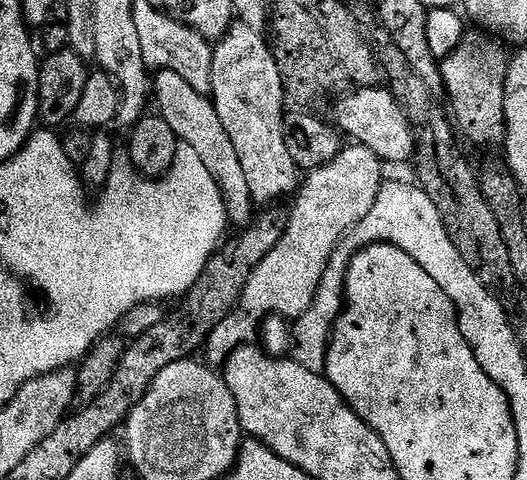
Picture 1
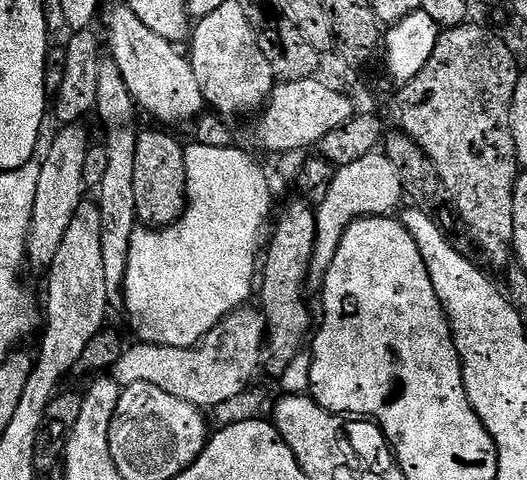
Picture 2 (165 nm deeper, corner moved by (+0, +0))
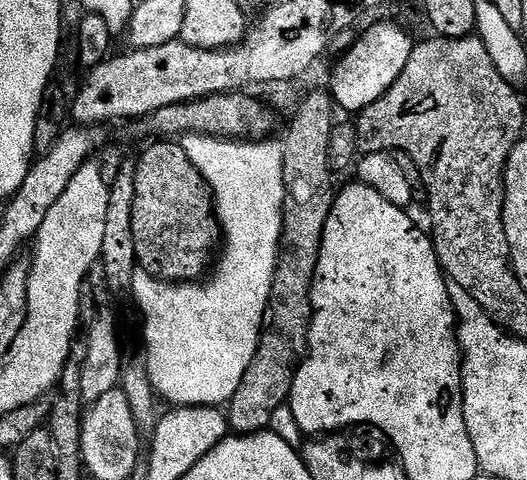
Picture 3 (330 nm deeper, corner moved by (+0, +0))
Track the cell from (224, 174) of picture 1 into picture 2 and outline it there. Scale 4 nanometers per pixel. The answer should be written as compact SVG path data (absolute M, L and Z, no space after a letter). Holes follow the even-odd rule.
M120 2L109 10L106 44L107 47L108 44L112 47L110 59L118 66L126 82L126 90L130 90L130 94L136 100L137 109L144 111L145 108L150 115L158 120L165 120L168 124L184 124L187 120L195 121L205 111L204 95L198 86L198 78L194 78L191 59L185 53L183 56L177 45L172 44L166 38L158 38L158 34L154 34L154 30L149 30L139 20L138 14L134 14L134 10L128 8L127 3Z

